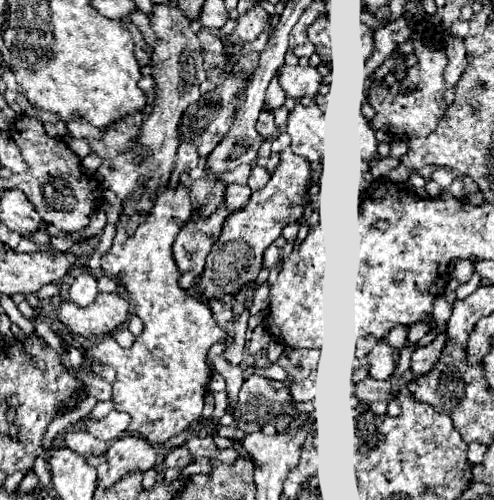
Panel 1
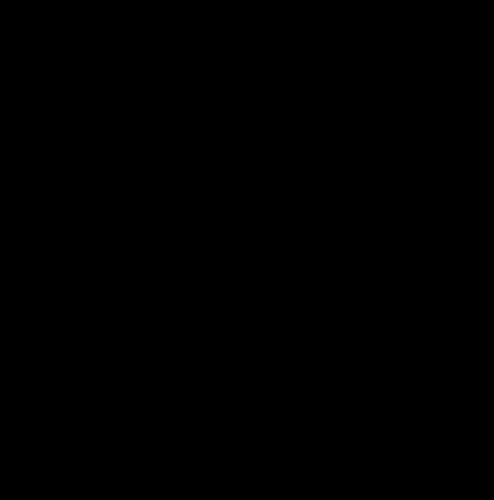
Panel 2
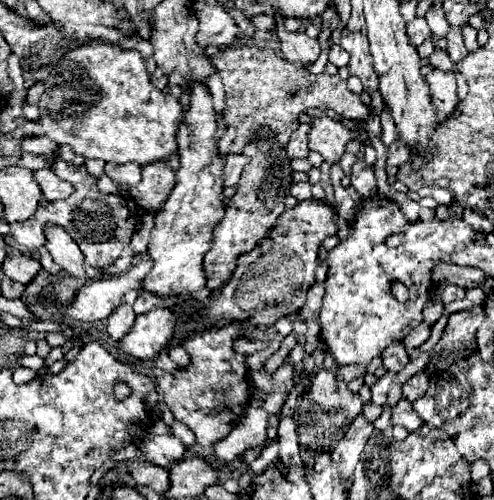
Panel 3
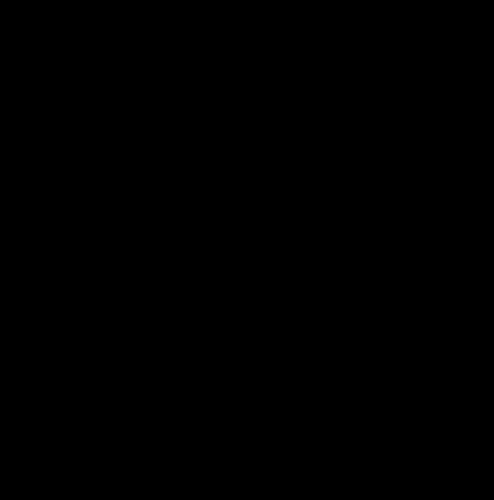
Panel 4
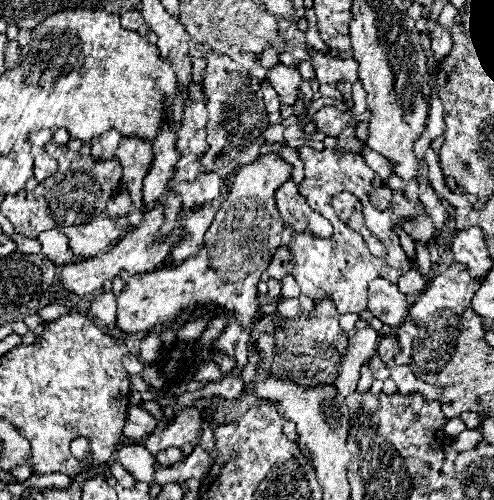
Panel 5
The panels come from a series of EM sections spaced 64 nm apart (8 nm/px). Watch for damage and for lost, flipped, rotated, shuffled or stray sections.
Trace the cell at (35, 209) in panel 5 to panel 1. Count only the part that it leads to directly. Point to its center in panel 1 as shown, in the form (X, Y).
(61, 196)

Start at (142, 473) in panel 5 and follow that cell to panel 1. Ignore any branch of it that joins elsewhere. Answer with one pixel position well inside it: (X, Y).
(82, 443)

